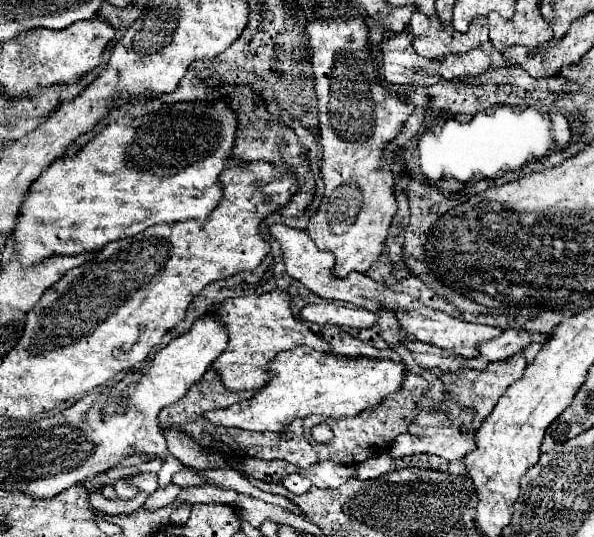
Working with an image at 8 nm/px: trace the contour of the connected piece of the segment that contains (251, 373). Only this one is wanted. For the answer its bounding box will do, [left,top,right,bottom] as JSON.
[214,289,330,391]

